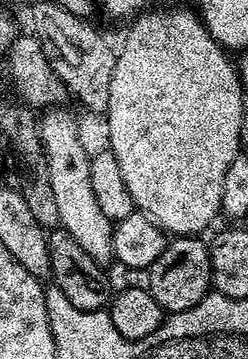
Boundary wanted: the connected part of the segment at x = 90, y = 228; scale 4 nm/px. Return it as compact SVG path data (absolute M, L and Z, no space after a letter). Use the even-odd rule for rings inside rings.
M53 106L42 111L39 116L39 134L41 145L47 158L47 178L51 178L51 190L55 193L55 210L57 223L93 261L105 266L113 260L114 221L103 214L99 201L91 187L91 166L89 165L90 149L85 149L81 141L81 128L77 120L61 106Z

